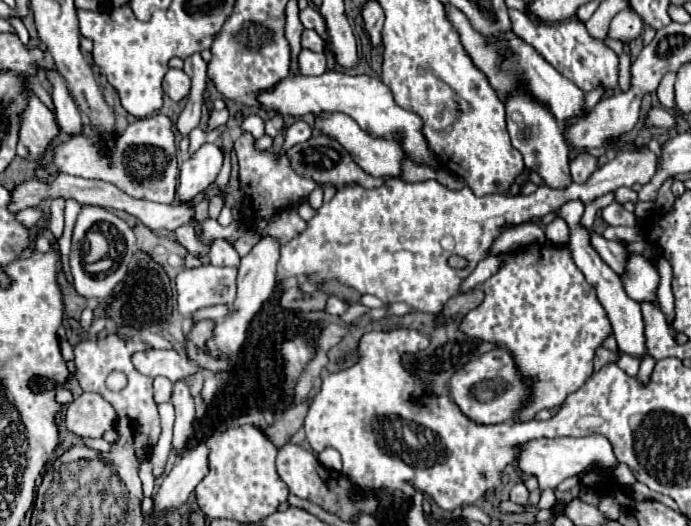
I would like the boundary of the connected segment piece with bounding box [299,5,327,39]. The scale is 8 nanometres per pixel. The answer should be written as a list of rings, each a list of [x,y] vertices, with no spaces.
[[[307,5],[307,9],[301,9],[301,11],[299,11],[299,19],[301,19],[303,27],[305,27],[305,25],[313,25],[313,29],[315,29],[317,33],[321,33],[321,37],[327,39],[325,19],[321,17],[321,13],[319,13],[313,5]]]

